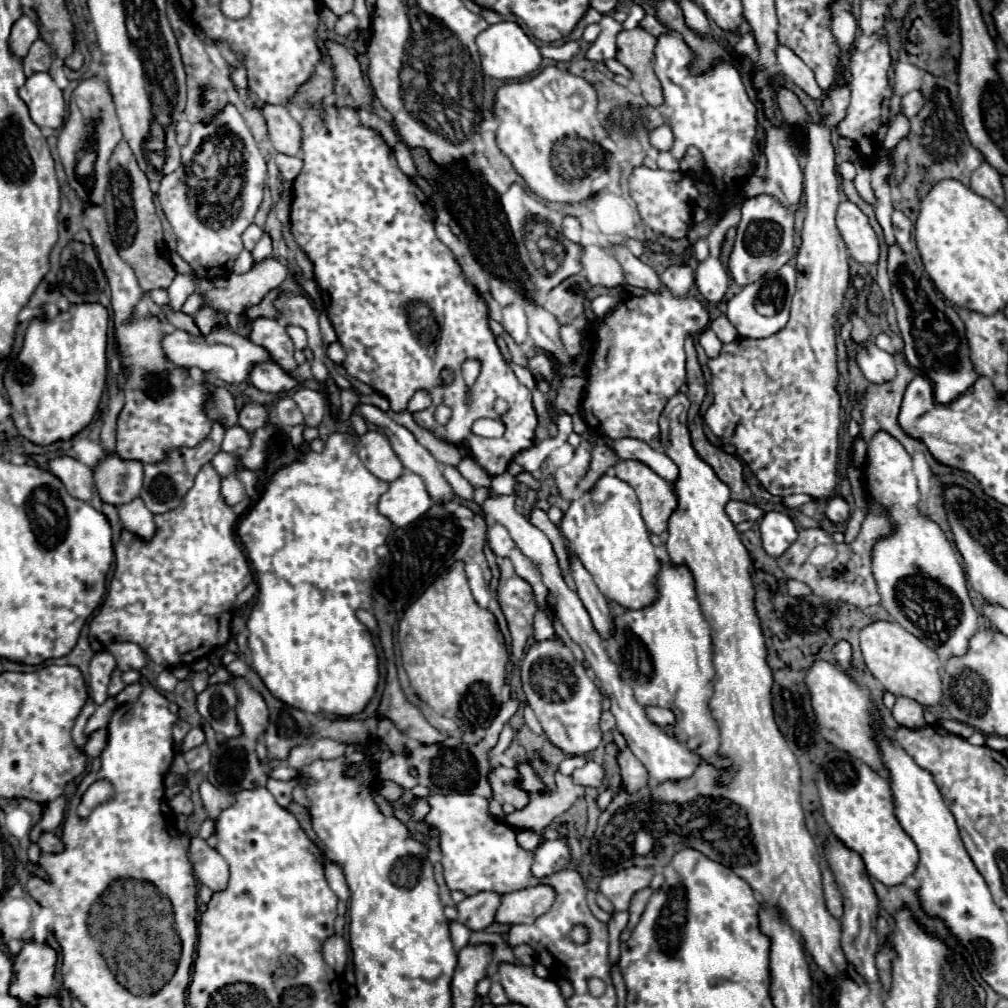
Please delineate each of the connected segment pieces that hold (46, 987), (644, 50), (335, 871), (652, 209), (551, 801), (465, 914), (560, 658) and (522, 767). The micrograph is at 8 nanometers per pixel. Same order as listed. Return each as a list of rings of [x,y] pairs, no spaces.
[[[23,942],[13,962],[15,980],[9,992],[25,1004],[37,994],[55,994],[55,964],[57,952],[47,942]]]
[[[643,28],[621,30],[617,34],[617,60],[627,66],[633,78],[639,82],[643,98],[651,106],[663,104],[661,84],[653,72],[653,50],[657,46],[657,38],[645,32]]]
[[[327,864],[325,866],[325,876],[327,876],[327,882],[329,882],[331,890],[337,894],[337,898],[347,902],[349,900],[349,888],[347,888],[347,882],[345,882],[345,876],[343,876],[341,868],[333,866],[333,864]]]
[[[637,166],[629,176],[629,192],[637,204],[645,228],[649,228],[655,236],[667,236],[671,240],[681,240],[687,236],[687,230],[691,226],[691,200],[697,198],[697,188],[689,176],[683,172]]]
[[[555,774],[555,790],[549,794],[537,794],[531,798],[529,806],[525,810],[515,810],[505,820],[513,828],[527,828],[527,830],[541,830],[547,828],[559,814],[569,810],[575,800],[581,796],[581,788],[573,784],[571,776]]]
[[[481,892],[481,894],[469,896],[461,904],[457,904],[457,910],[459,910],[457,922],[465,924],[473,932],[477,930],[481,932],[493,922],[493,914],[499,902],[501,902],[501,896],[493,892]]]
[[[559,636],[529,648],[521,662],[521,682],[527,702],[553,746],[561,748],[567,756],[583,756],[601,744],[599,718],[603,696]]]
[[[519,764],[517,770],[519,770],[521,776],[523,776],[523,780],[521,780],[521,788],[529,790],[531,794],[533,794],[533,792],[541,792],[541,790],[545,788],[545,784],[533,774],[533,770],[531,770],[529,764]]]

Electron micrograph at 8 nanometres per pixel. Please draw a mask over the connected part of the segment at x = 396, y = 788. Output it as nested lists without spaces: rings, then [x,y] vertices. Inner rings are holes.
[[[383,782],[379,786],[379,794],[383,798],[387,798],[387,800],[399,800],[403,796],[403,788],[399,784],[395,784],[395,782]]]

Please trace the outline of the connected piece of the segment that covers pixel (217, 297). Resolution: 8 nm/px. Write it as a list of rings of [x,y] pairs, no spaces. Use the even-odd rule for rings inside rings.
[[[171,252],[171,264],[173,264],[173,268],[175,268],[175,272],[177,274],[185,274],[185,276],[189,276],[189,278],[193,278],[193,282],[195,282],[195,286],[197,286],[197,294],[201,294],[203,296],[203,304],[205,306],[211,306],[213,310],[217,310],[217,312],[221,312],[221,314],[243,314],[247,308],[251,308],[251,306],[255,306],[255,304],[259,304],[261,302],[261,298],[269,292],[269,290],[273,290],[273,288],[279,288],[281,286],[281,282],[287,278],[287,274],[289,274],[289,268],[283,264],[283,262],[279,262],[277,258],[265,258],[263,262],[259,262],[259,264],[255,264],[249,272],[245,272],[245,274],[227,274],[225,278],[217,278],[217,280],[199,280],[197,276],[195,276],[195,272],[191,270],[191,266],[177,254],[177,252]]]

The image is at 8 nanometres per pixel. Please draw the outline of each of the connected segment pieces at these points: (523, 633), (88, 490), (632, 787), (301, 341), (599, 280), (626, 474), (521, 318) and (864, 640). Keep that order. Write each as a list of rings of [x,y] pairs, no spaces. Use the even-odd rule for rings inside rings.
[[[517,574],[513,578],[507,578],[505,582],[499,580],[497,594],[513,636],[511,662],[517,664],[525,654],[527,638],[533,634],[533,616],[537,612],[537,604],[531,586]]]
[[[59,456],[49,462],[49,470],[65,482],[65,488],[73,498],[81,498],[85,502],[93,496],[93,472],[83,462],[71,458],[71,456]]]
[[[629,748],[619,752],[617,762],[619,762],[619,768],[621,768],[621,778],[623,778],[623,790],[625,792],[635,794],[641,788],[649,786],[649,774],[647,774],[645,766],[635,758],[635,754]]]
[[[287,326],[287,332],[289,332],[289,336],[291,336],[291,340],[293,340],[293,344],[295,344],[297,350],[303,350],[307,346],[307,334],[305,334],[305,330],[301,330],[297,326]]]
[[[583,246],[581,254],[581,268],[589,284],[601,284],[607,288],[615,288],[625,282],[623,270],[619,262],[599,246]]]
[[[623,460],[615,466],[617,478],[627,482],[639,502],[641,516],[651,534],[663,536],[667,532],[667,522],[671,514],[677,510],[677,496],[673,484],[655,474],[647,464],[639,460]]]
[[[509,304],[503,306],[503,328],[513,336],[517,344],[521,344],[527,338],[527,320],[525,312],[521,310],[519,304]]]
[[[873,622],[859,634],[861,652],[867,668],[895,696],[907,696],[923,706],[935,706],[941,698],[941,662],[917,636],[909,634],[897,622]]]

